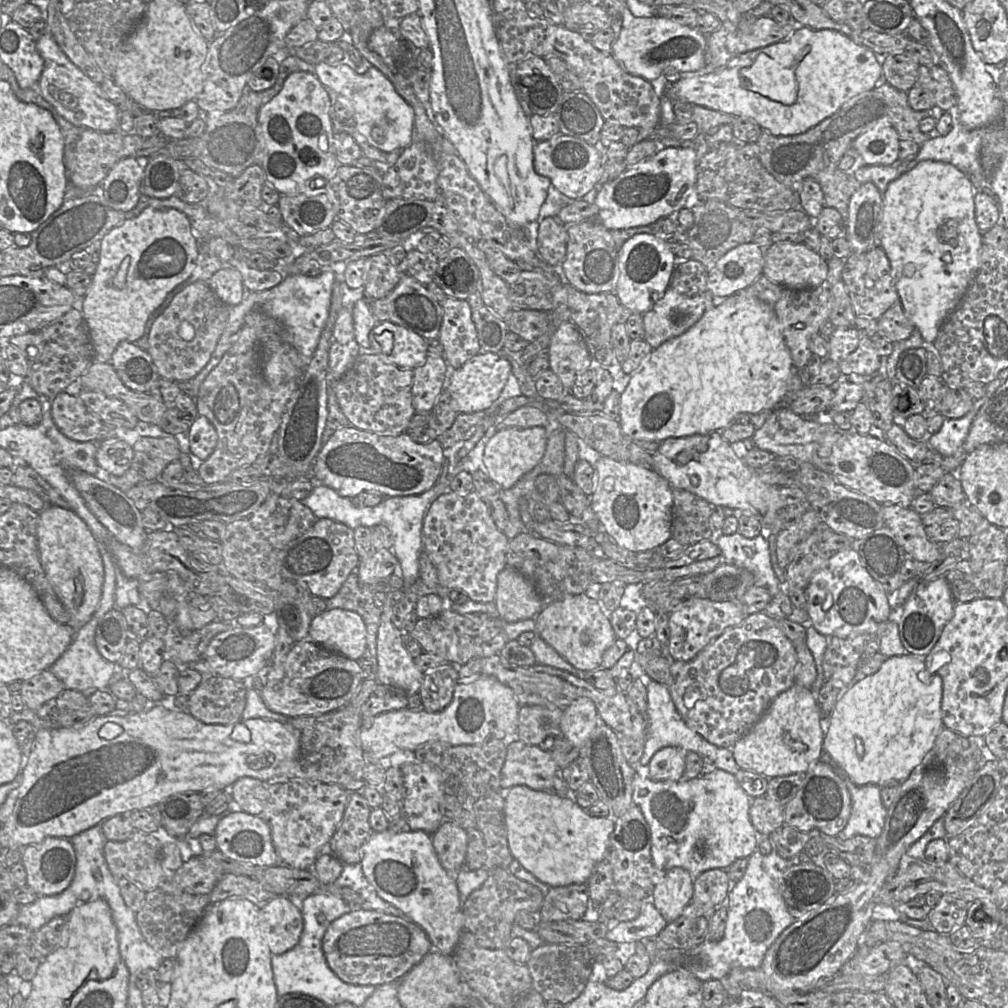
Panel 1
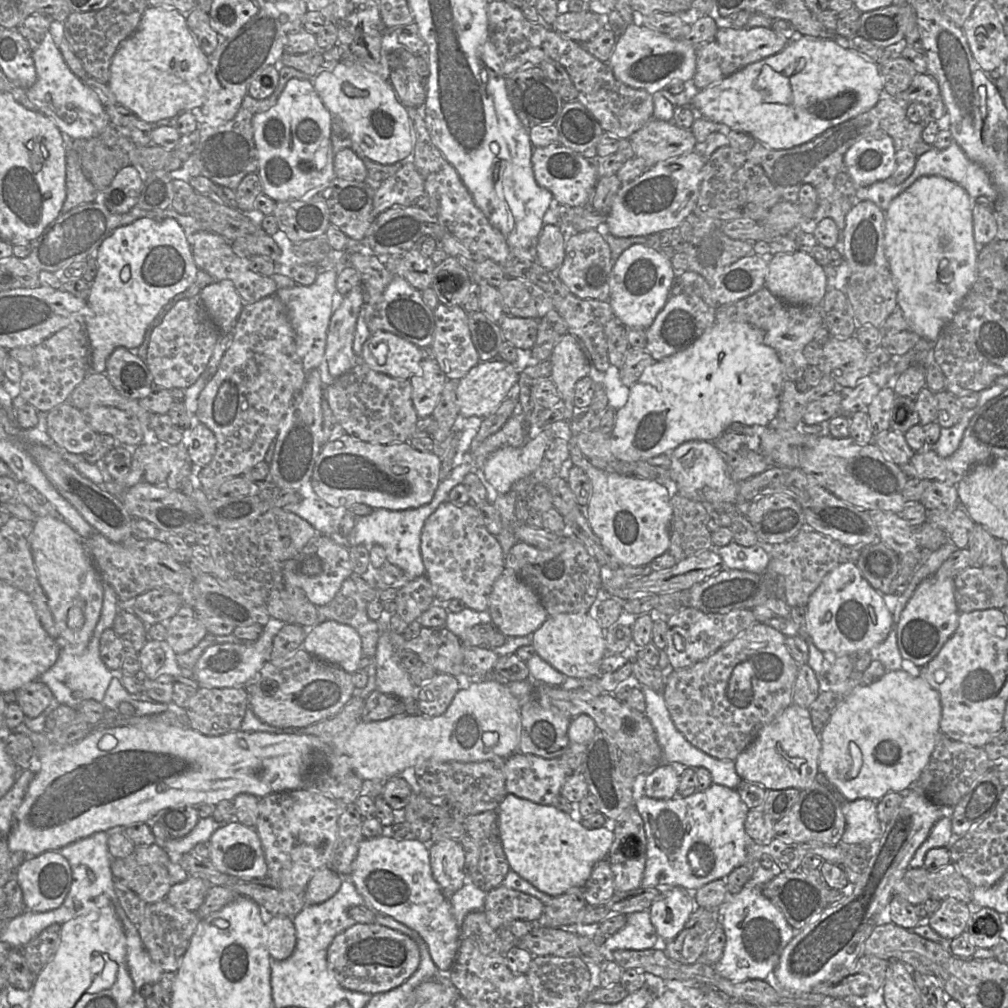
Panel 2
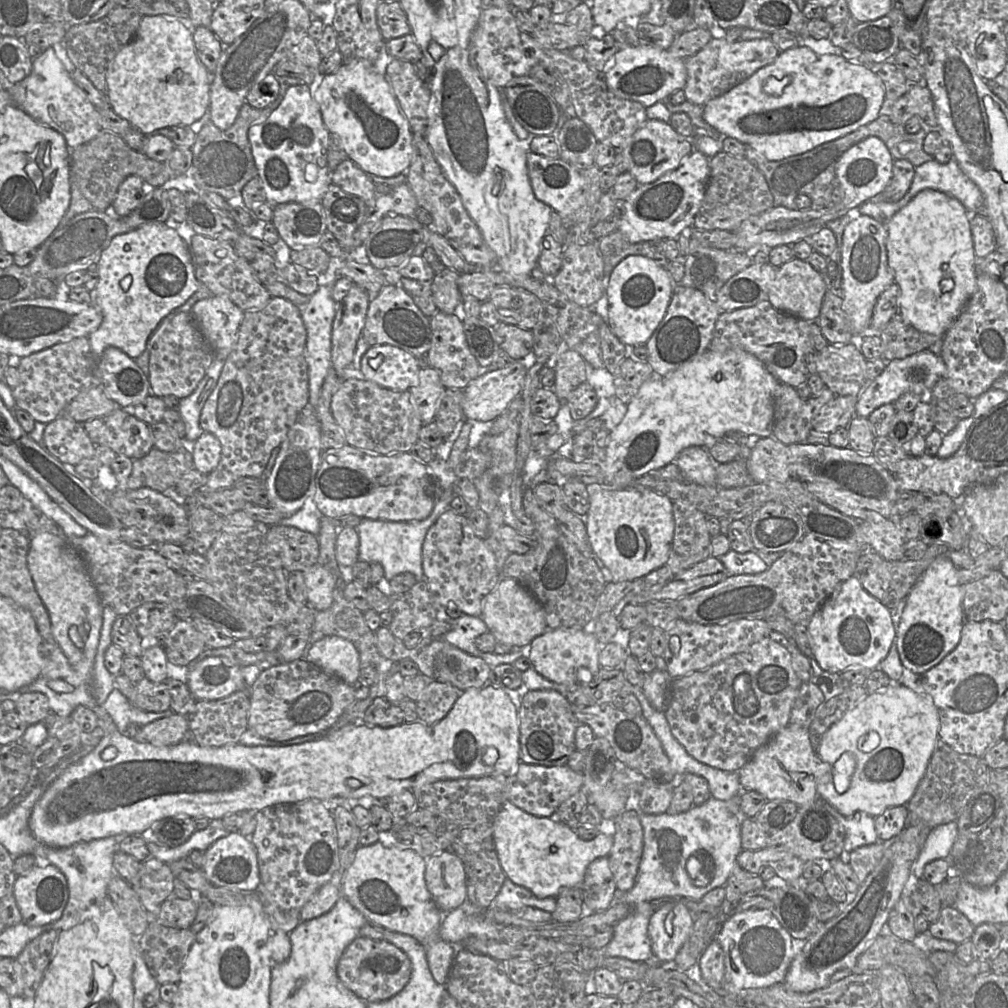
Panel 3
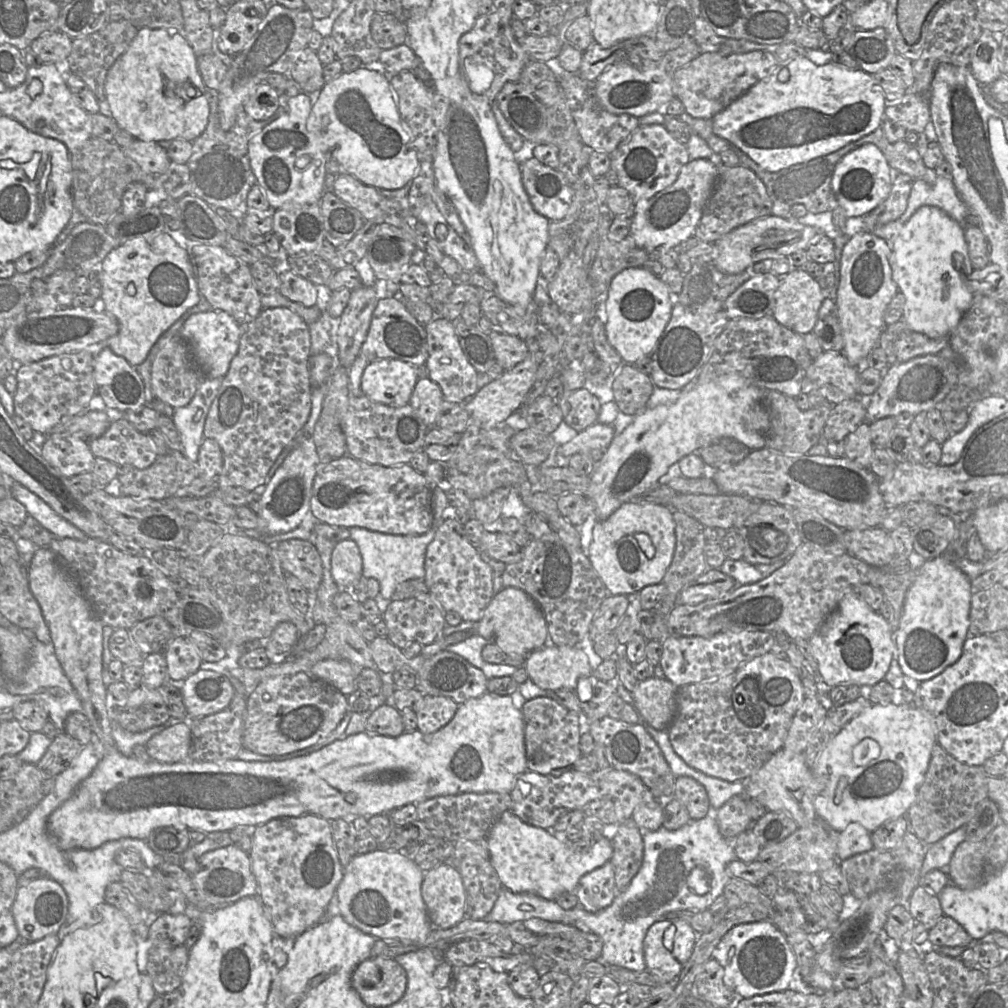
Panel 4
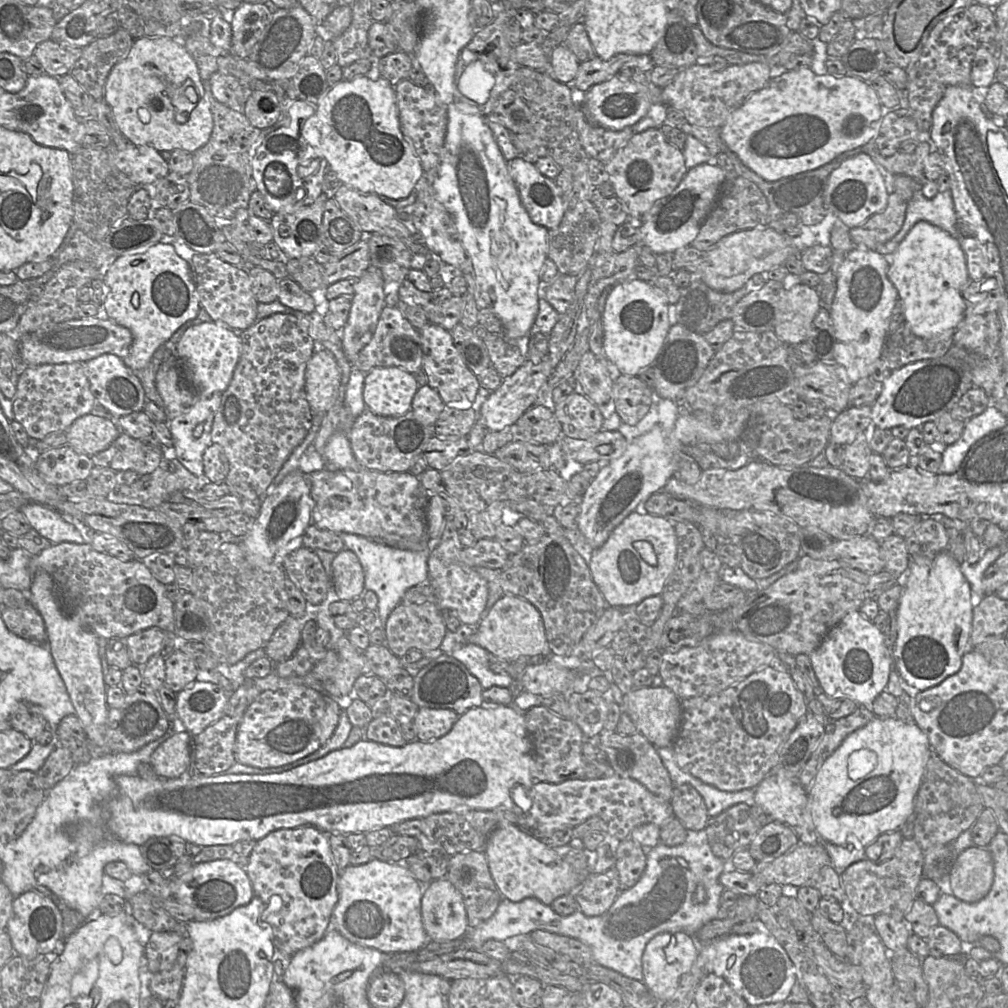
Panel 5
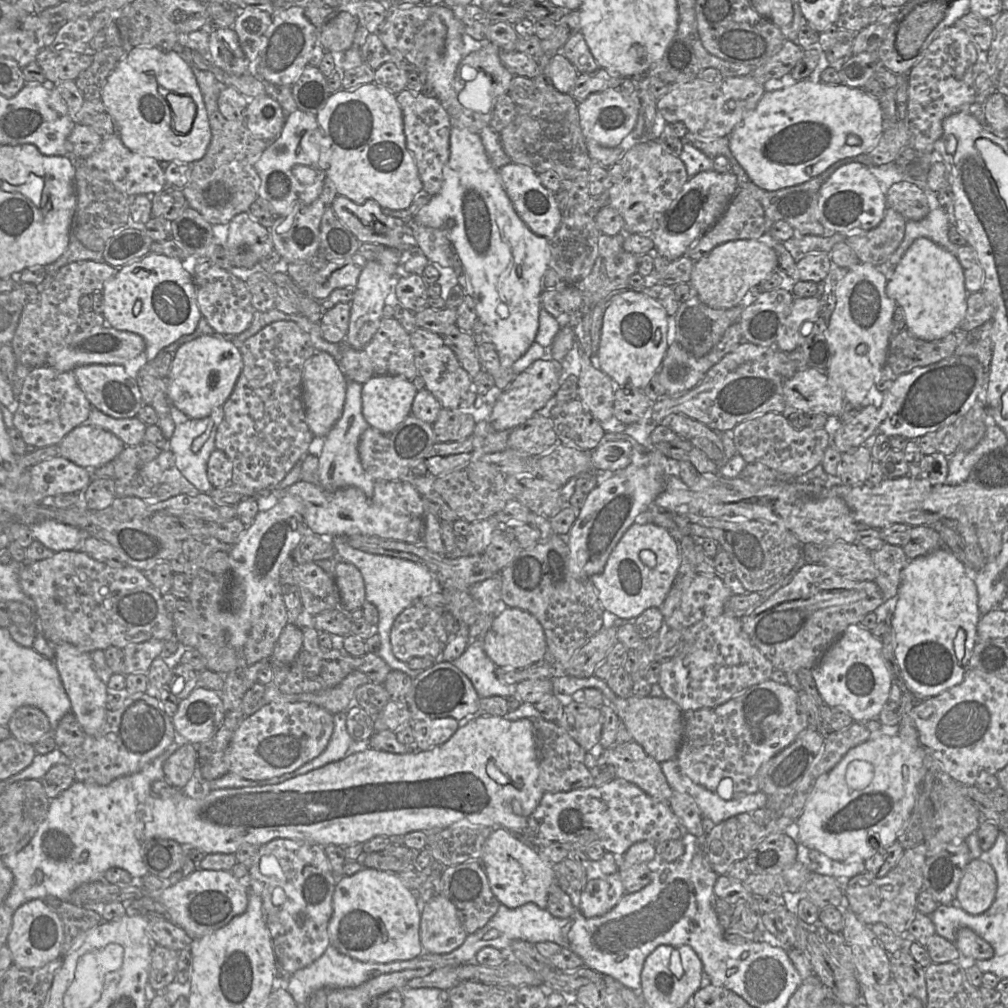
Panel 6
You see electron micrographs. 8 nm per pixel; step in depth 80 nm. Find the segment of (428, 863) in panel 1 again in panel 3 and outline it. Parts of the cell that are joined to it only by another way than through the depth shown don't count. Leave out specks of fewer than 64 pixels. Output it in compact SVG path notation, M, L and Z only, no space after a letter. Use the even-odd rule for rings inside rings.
M382 841L367 846L358 846L354 859L343 875L341 895L356 908L367 920L388 930L414 937L426 949L426 956L431 973L440 985L446 986L459 945L449 943L439 936L444 913L437 906L425 883L426 859L411 846L385 845Z

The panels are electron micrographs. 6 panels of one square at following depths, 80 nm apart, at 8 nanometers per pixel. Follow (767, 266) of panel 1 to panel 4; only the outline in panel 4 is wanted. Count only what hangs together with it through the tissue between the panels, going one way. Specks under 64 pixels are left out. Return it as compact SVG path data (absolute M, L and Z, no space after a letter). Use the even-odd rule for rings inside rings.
M793 269L780 277L773 316L779 324L804 336L813 331L823 300L820 284L805 270Z

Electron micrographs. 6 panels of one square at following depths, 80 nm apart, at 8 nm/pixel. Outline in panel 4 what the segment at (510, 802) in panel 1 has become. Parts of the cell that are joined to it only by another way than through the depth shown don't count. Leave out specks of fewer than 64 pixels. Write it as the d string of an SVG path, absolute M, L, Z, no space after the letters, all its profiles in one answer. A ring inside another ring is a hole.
M512 810L504 811L491 827L487 845L503 888L514 893L534 894L545 900L555 900L561 894L575 891L585 874L611 861L613 856L613 843L605 836L587 851L578 852L571 847L566 833L553 833L528 824Z

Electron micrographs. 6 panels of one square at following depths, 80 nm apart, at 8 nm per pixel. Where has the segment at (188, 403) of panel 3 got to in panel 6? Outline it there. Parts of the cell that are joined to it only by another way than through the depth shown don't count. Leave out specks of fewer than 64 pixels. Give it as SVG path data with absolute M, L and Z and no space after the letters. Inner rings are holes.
M171 405L171 414L174 419L175 428L169 440L169 450L175 457L175 466L199 492L210 494L213 487L207 478L207 463L209 456L216 449L215 435L223 419L223 408L221 406L215 407L209 416L193 419Z

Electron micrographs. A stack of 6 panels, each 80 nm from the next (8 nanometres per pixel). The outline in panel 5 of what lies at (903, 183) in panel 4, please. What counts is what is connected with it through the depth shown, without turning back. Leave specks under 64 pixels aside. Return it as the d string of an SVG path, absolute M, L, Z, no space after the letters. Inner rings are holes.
M893 191L883 212L874 214L863 225L850 230L850 238L860 249L877 250L902 228L908 202Z

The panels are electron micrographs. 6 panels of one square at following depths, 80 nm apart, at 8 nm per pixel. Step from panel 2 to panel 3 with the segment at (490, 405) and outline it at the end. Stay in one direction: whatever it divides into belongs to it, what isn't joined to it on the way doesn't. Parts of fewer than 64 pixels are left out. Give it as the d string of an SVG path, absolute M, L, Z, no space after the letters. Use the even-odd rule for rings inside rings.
M514 361L503 368L489 371L472 380L463 390L464 419L493 422L513 399L521 396L526 372L526 366L523 363Z

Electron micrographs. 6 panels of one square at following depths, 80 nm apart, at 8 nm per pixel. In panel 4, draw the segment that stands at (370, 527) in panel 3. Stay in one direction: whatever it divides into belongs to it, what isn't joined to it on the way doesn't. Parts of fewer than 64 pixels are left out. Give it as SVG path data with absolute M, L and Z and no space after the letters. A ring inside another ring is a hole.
M433 519L432 527L422 535L391 535L370 531L360 527L346 528L358 546L362 558L363 577L374 578L379 583L379 593L389 602L396 586L411 579L424 580L425 554L429 543L433 540L439 523Z

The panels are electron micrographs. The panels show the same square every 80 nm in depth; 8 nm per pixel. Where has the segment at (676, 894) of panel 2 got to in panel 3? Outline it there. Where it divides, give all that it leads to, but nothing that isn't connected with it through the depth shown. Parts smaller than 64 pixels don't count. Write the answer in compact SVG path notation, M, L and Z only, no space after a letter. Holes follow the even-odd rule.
M673 900L660 904L650 917L648 935L653 957L659 963L674 960L677 953L693 931L693 918L686 903L691 900Z

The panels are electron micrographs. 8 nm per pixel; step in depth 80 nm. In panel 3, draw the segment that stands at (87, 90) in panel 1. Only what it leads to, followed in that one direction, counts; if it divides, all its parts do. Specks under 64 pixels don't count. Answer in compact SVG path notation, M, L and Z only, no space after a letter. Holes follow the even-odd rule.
M53 47L33 58L31 74L23 81L13 84L9 94L12 102L31 118L60 133L71 150L91 141L102 131L100 112L73 81Z

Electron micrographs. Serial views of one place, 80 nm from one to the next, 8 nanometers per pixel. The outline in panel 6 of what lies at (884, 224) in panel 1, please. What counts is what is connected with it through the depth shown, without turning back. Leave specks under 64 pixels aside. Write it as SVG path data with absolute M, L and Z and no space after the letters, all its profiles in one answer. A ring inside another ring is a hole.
M925 237L916 239L892 269L886 293L904 310L908 332L922 340L946 338L965 318L968 292L963 268L954 254Z

